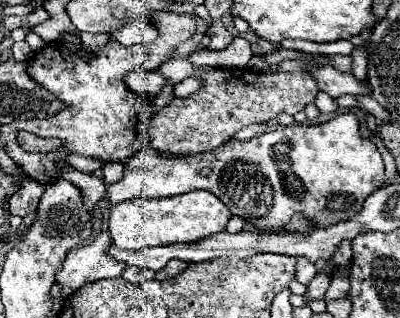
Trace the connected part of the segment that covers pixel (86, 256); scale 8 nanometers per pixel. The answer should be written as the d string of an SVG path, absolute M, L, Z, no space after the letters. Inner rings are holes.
M101 233L89 245L67 253L59 273L55 273L55 283L61 287L61 297L69 297L87 283L119 277L123 273L125 265L119 265L119 261L111 261L107 257L107 245L111 245L109 233Z

